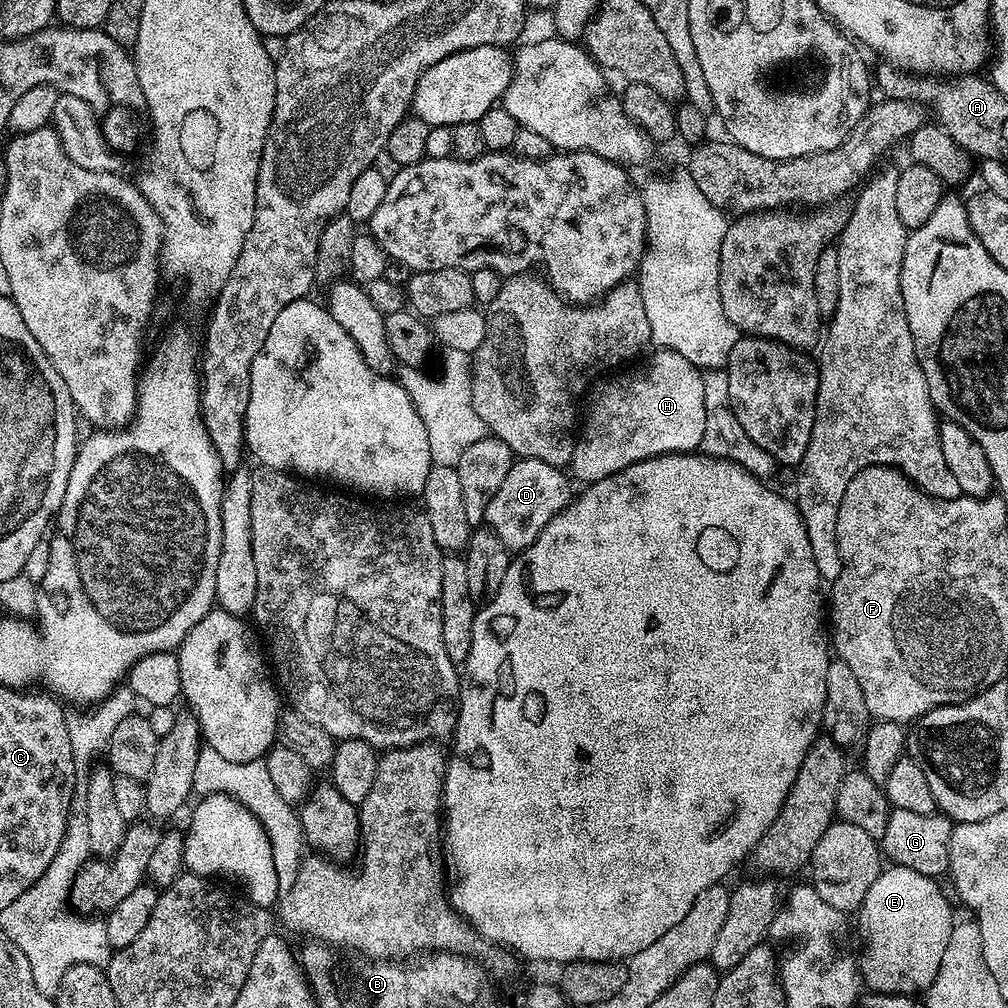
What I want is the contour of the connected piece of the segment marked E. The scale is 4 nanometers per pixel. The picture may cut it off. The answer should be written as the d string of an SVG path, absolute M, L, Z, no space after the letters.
M891 865L881 871L867 891L863 906L858 910L858 922L864 940L860 969L865 985L869 985L873 993L910 996L916 992L927 991L933 984L941 968L942 956L954 925L952 904L937 884L939 883L933 877L919 874L909 867Z

